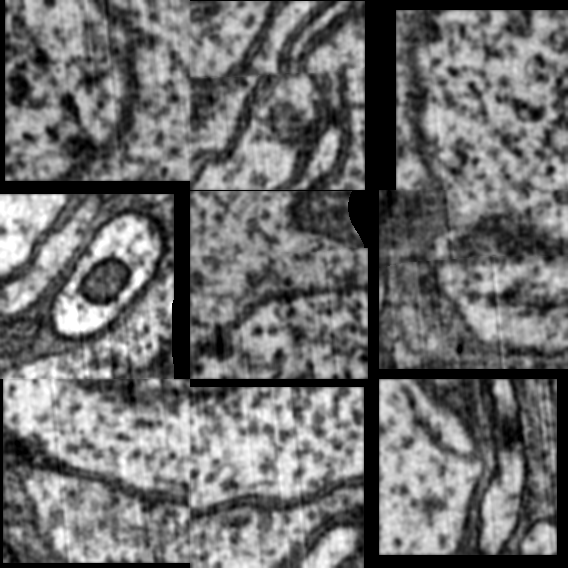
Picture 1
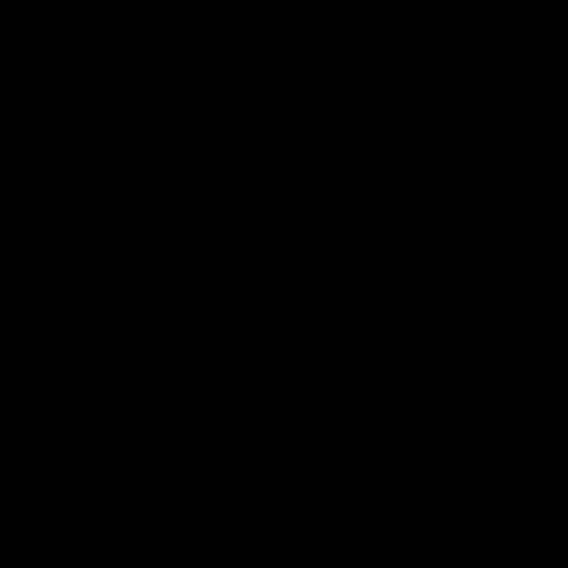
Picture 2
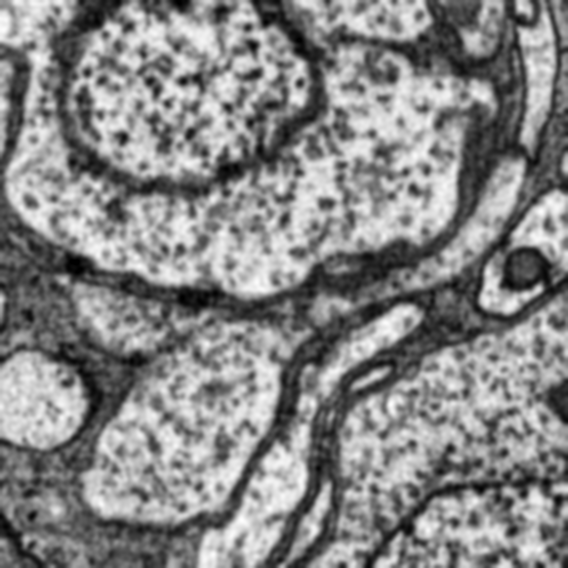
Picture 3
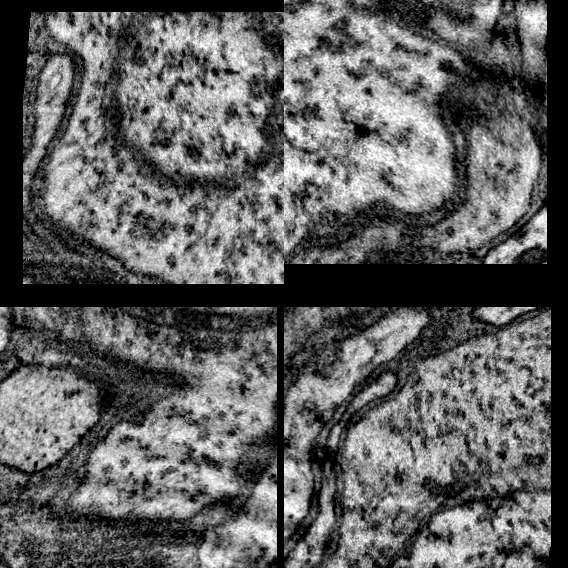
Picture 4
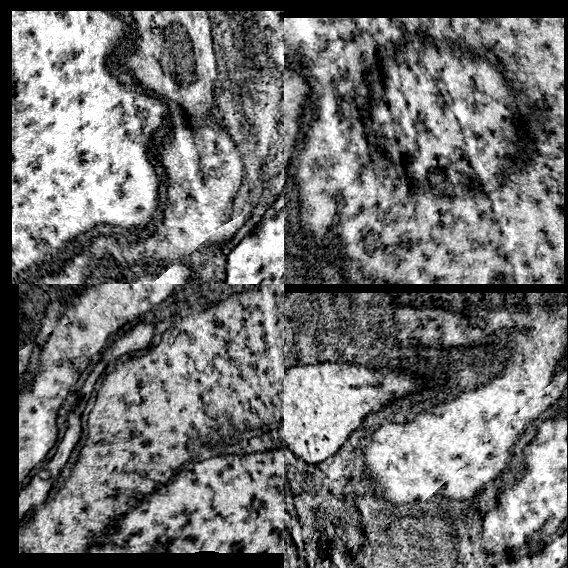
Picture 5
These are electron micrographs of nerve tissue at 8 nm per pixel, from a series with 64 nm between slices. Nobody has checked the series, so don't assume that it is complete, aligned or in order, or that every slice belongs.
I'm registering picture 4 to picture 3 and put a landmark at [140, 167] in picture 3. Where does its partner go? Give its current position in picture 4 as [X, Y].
[173, 174]

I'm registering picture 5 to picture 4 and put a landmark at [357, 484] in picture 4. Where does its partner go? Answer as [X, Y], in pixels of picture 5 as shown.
[105, 429]

